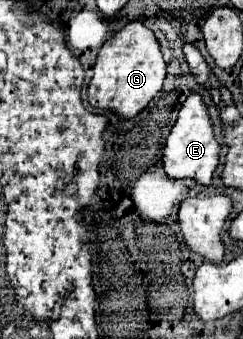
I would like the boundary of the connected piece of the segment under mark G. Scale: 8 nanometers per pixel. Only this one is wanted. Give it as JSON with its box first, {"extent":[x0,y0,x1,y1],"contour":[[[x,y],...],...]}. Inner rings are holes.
{"extent":[88,20,166,118],"contour":[[[132,20],[100,48],[94,76],[88,84],[88,102],[96,108],[112,110],[122,118],[132,118],[162,90],[164,76],[166,62],[160,52],[160,42],[144,22]]]}

